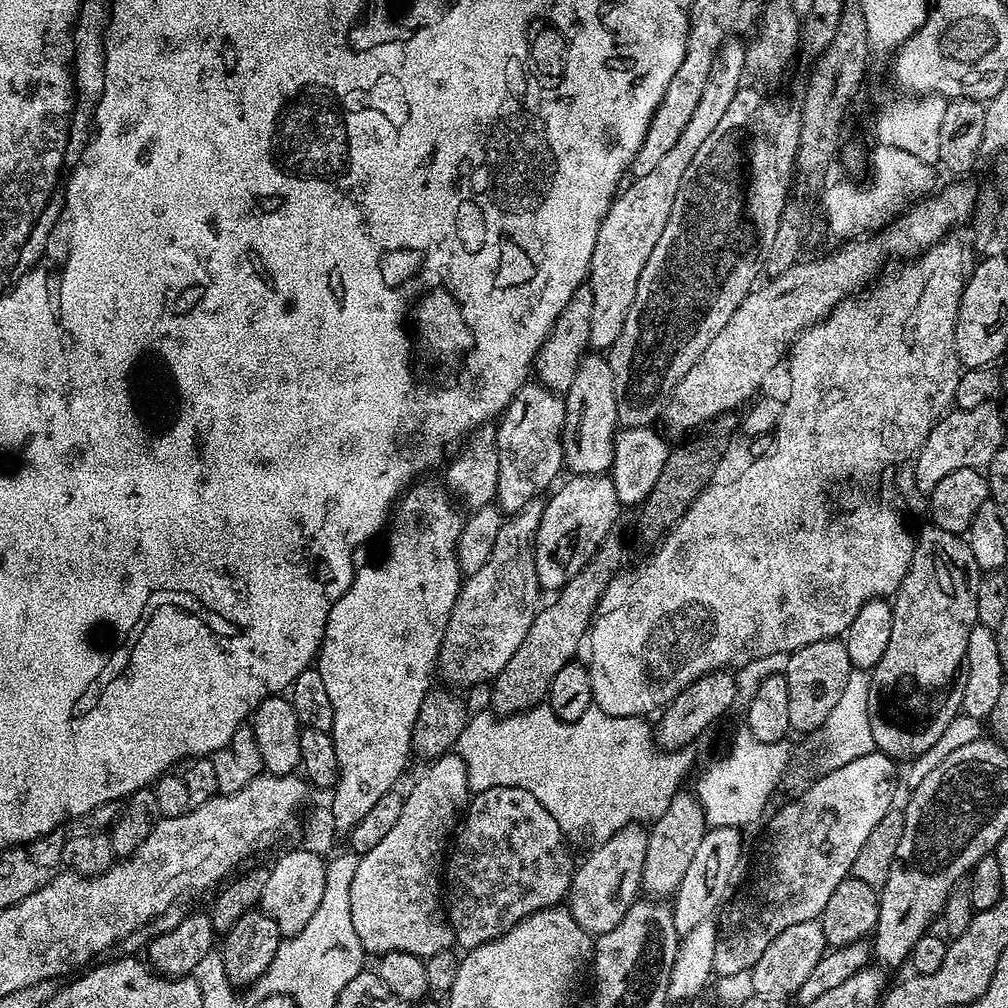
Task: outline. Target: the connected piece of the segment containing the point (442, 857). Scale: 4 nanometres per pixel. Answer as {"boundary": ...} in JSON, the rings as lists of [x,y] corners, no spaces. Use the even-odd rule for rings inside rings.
{"boundary":[[[458,754],[442,756],[439,760],[431,761],[425,768],[428,769],[417,778],[416,785],[404,796],[398,823],[390,829],[386,838],[382,838],[382,842],[378,842],[378,846],[374,846],[374,850],[360,856],[354,882],[350,882],[350,918],[354,918],[354,934],[358,934],[364,951],[368,954],[405,952],[427,958],[451,949],[454,944],[452,926],[442,903],[442,865],[446,860],[446,845],[470,799],[468,768]]]}

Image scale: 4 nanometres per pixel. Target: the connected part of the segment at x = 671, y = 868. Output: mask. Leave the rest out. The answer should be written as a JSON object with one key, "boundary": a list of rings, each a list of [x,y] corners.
{"boundary":[[[677,791],[670,806],[651,821],[646,862],[642,870],[643,891],[660,898],[675,893],[677,886],[682,882],[682,874],[686,874],[686,869],[689,868],[699,844],[702,843],[705,831],[704,805],[693,793],[691,796],[688,792]]]}

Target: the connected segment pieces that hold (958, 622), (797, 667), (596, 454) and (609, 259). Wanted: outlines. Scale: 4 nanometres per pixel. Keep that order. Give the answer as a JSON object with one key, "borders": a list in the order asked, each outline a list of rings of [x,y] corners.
{"borders":[[[[927,527],[915,537],[912,564],[891,601],[894,627],[890,630],[886,654],[882,654],[870,672],[871,743],[875,751],[884,752],[897,762],[909,762],[926,753],[962,712],[966,642],[970,642],[970,630],[978,623],[978,586],[982,573],[978,562],[974,562],[974,554],[970,554],[967,539],[955,532]]],[[[833,638],[810,642],[791,653],[787,660],[788,669],[783,669],[782,675],[786,678],[786,686],[790,690],[790,729],[793,733],[815,734],[833,713],[838,698],[842,697],[846,678],[850,678],[854,671],[850,654],[843,639]]],[[[586,354],[578,366],[578,374],[574,374],[574,382],[566,394],[564,400],[564,434],[562,436],[562,446],[564,447],[564,462],[569,473],[577,476],[598,476],[607,473],[612,466],[612,459],[615,456],[615,436],[618,431],[618,421],[616,418],[616,399],[614,398],[614,370],[610,370],[610,362],[604,354]]],[[[736,38],[729,39],[720,49],[718,62],[712,65],[712,73],[706,82],[706,90],[702,90],[702,98],[698,98],[698,107],[686,124],[686,130],[682,130],[678,136],[678,142],[674,142],[674,146],[666,153],[666,158],[662,158],[662,162],[658,162],[650,174],[635,177],[631,181],[633,184],[628,189],[625,187],[608,207],[606,218],[598,230],[598,242],[594,242],[590,269],[590,345],[593,349],[611,348],[618,334],[622,334],[630,302],[634,302],[634,294],[638,290],[638,278],[642,278],[642,270],[646,262],[650,262],[650,253],[654,251],[654,246],[658,246],[662,230],[666,230],[674,198],[682,186],[682,174],[686,174],[686,166],[690,166],[702,142],[714,134],[730,102],[734,102],[734,94],[742,87],[740,79],[744,76],[744,68],[746,72],[746,56],[744,60],[744,48],[740,42]]]]}

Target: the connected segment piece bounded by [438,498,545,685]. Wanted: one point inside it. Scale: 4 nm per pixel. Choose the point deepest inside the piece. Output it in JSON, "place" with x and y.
{"place":[495,607]}

